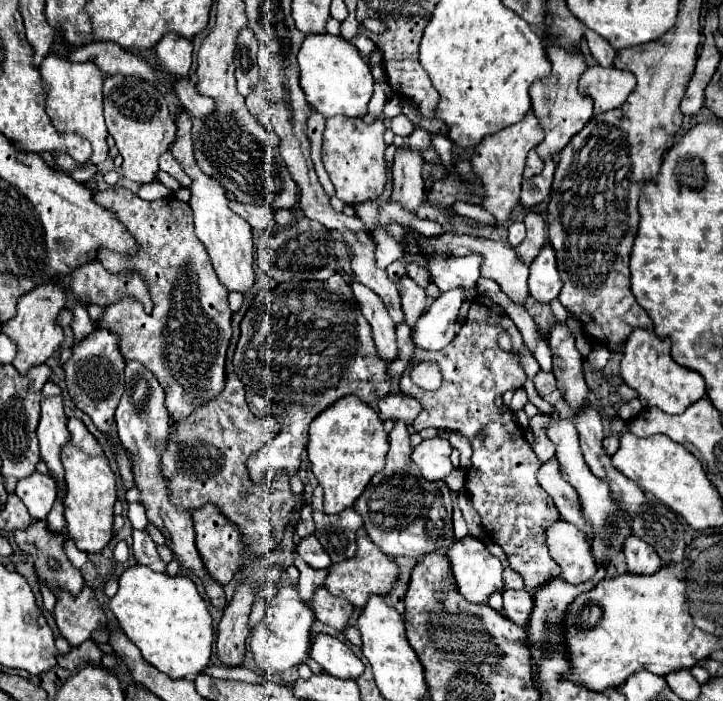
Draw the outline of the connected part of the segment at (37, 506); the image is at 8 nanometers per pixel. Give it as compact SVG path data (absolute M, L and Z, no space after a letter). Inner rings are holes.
M33 473L31 477L25 477L17 483L15 493L29 509L29 515L33 519L43 521L43 519L47 519L47 515L55 503L57 485L49 475Z

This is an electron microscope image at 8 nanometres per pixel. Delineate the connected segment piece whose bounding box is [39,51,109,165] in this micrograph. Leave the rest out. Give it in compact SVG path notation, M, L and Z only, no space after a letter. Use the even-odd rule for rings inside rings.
M49 51L43 59L41 67L41 79L45 83L45 111L53 123L53 127L59 133L77 133L91 141L93 155L89 163L97 165L105 161L109 149L105 143L107 127L103 119L103 79L105 75L99 71L93 61L85 63L73 63L65 57L65 51Z

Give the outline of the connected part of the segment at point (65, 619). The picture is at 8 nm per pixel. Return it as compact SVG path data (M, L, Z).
M89 587L73 597L67 591L57 591L55 605L55 621L59 633L73 645L79 647L83 641L91 639L91 631L105 627L105 613L99 607L95 593Z

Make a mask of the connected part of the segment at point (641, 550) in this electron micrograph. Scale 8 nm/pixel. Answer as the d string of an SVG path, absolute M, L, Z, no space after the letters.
M629 537L623 545L623 553L627 559L627 573L653 575L657 569L661 569L659 555L641 539Z

